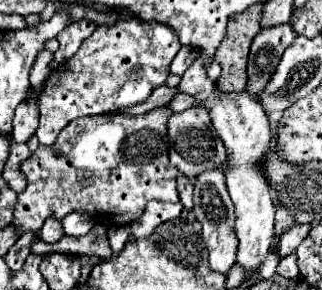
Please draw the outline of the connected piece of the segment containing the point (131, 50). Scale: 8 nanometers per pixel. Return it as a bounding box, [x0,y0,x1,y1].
[36,17,180,145]

